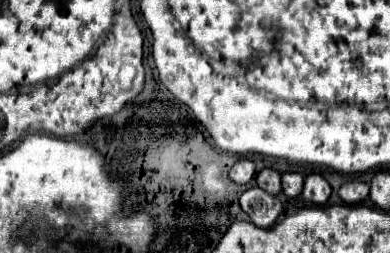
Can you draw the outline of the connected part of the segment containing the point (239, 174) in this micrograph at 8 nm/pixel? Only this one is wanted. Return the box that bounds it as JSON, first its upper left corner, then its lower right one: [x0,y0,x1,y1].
[229,160,255,184]

